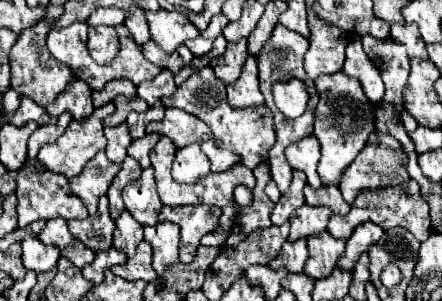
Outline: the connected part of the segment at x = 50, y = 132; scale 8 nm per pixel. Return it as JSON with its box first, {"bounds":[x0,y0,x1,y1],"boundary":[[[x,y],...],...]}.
{"bounds":[28,112,72,158],"boundary":[[[64,112],[64,114],[58,116],[58,122],[56,124],[48,124],[48,126],[36,128],[34,134],[28,140],[28,158],[36,158],[36,154],[40,152],[40,148],[44,144],[56,142],[64,134],[64,130],[70,124],[70,120],[72,120],[72,116],[68,112]]]}

